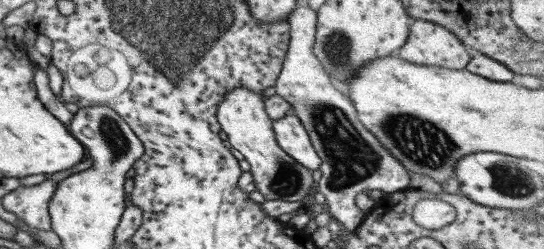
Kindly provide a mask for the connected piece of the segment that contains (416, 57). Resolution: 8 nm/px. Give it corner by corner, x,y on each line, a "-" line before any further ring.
425,19
413,20
410,35
397,55
413,64
463,70
470,56
458,36

